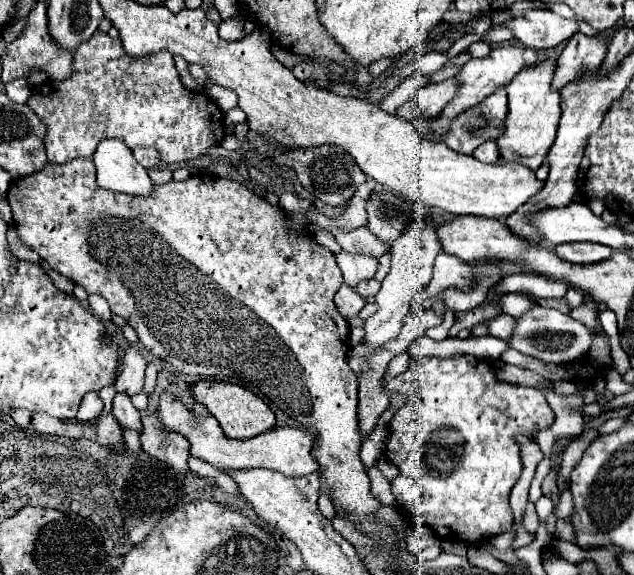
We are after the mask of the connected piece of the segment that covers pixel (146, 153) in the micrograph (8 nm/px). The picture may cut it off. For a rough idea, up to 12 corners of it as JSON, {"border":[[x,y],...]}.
{"border":[[134,148],[134,158],[144,168],[160,164],[154,148]]}

